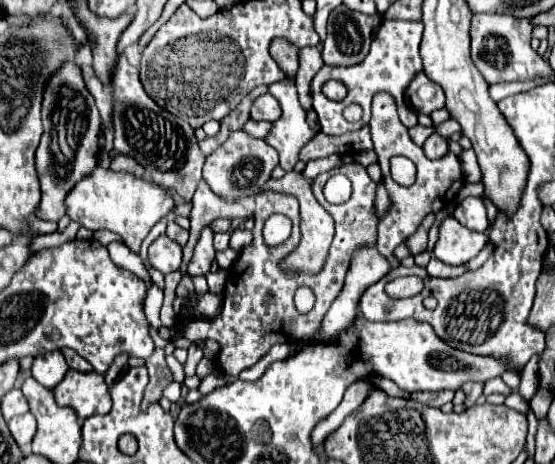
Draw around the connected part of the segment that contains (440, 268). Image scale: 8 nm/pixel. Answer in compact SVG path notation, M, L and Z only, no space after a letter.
M430 258L430 268L426 266L426 270L430 272L430 276L434 276L434 278L458 278L458 276L462 276L464 272L466 272L466 268L464 266L448 266L448 264L444 264L444 262L440 262L438 258Z

